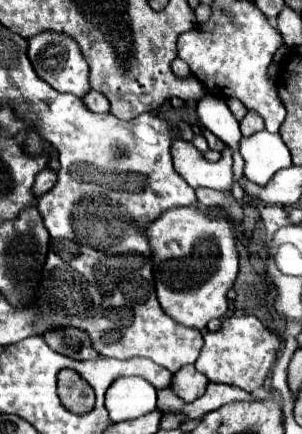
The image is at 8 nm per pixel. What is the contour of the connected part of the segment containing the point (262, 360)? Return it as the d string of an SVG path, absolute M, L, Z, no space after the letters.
M231 316L223 320L223 326L219 332L207 332L205 334L205 346L195 362L195 368L209 378L209 382L221 382L221 384L231 384L239 386L247 392L255 392L265 376L271 372L271 366L277 358L279 350L279 340L257 316Z

